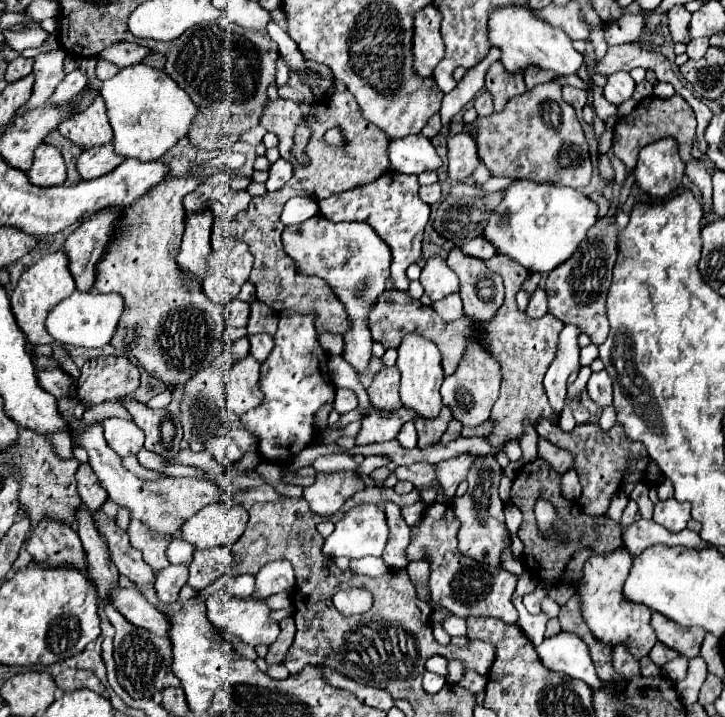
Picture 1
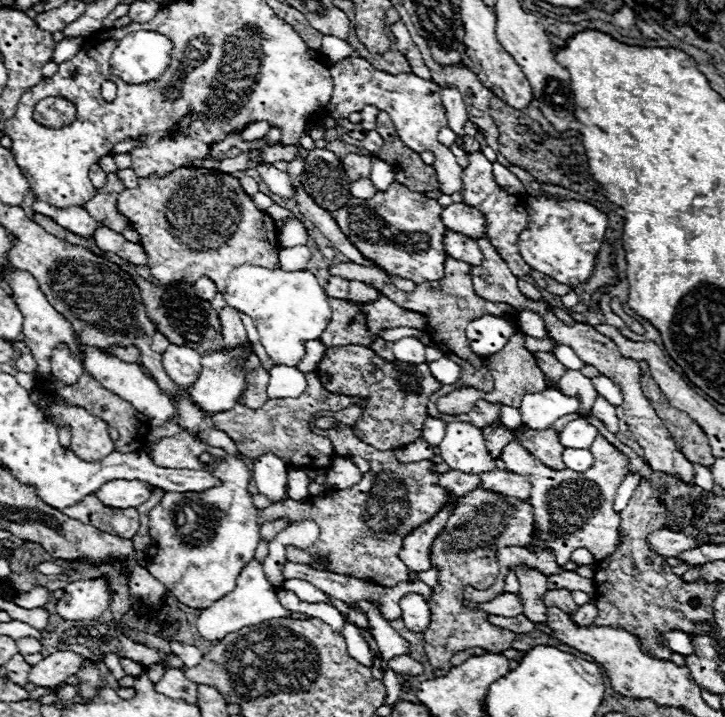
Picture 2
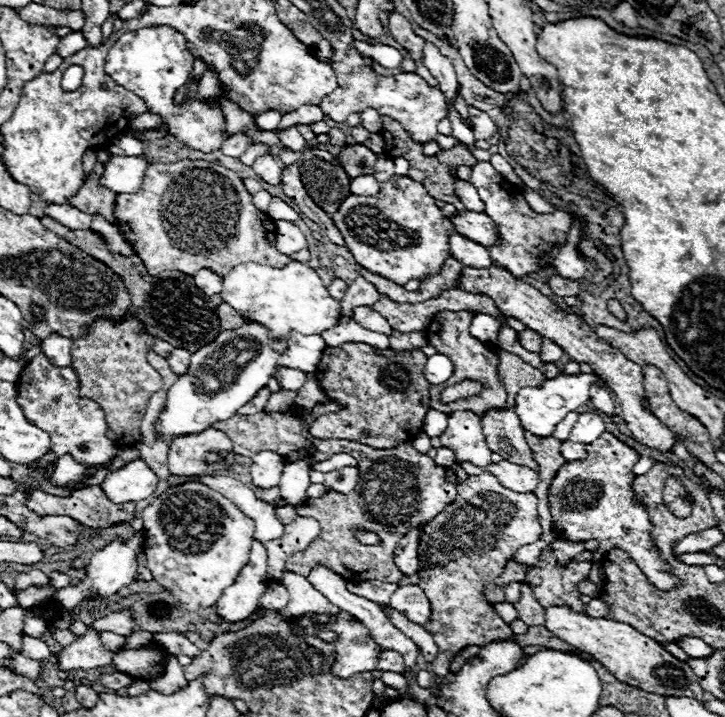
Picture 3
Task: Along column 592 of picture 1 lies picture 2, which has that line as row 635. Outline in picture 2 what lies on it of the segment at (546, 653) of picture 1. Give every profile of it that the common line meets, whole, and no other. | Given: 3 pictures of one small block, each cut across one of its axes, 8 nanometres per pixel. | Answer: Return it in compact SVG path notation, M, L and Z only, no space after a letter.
M668 632L664 636L664 640L672 648L672 652L678 652L682 656L690 656L694 652L694 646L692 646L690 636L684 634L684 632Z

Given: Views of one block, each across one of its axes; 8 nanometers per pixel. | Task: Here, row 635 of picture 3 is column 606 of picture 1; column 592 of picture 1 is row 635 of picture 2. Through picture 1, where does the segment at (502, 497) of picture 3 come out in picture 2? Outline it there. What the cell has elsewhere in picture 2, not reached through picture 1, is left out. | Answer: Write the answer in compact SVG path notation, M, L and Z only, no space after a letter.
M478 484L474 492L462 496L454 508L454 514L446 522L446 528L438 534L432 544L432 566L438 570L438 586L432 588L428 600L432 620L424 632L424 650L432 664L434 676L446 676L450 672L450 658L454 652L466 648L484 648L490 652L502 652L512 648L514 636L510 630L494 626L488 622L484 610L472 610L464 606L464 588L472 586L486 590L494 584L498 574L496 552L508 546L526 546L534 536L534 512L526 500L514 500L490 492Z

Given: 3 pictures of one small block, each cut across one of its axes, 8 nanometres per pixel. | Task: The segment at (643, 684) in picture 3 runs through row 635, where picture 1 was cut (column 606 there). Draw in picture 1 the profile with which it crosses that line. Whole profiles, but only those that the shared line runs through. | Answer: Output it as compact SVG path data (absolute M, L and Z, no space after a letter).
M620 546L618 550L606 554L592 554L584 564L584 580L582 586L578 586L578 594L582 596L582 616L586 618L592 634L610 644L628 642L630 652L636 658L642 658L656 644L656 632L650 626L652 610L648 606L626 600L622 592L622 586L630 574L632 560L634 558L626 546Z

